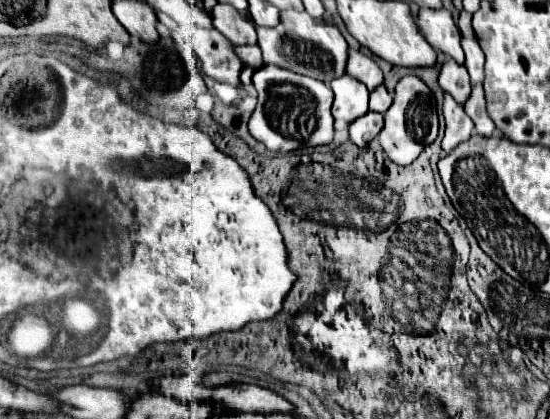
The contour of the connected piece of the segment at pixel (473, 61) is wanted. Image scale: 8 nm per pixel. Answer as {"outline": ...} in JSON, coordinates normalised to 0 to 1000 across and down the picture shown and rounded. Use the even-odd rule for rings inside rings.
{"outline":[[[842,91],[842,119],[845,119],[845,158],[856,186],[856,200],[875,200],[882,177],[878,177],[878,119],[871,115],[871,100],[864,91]]]}

